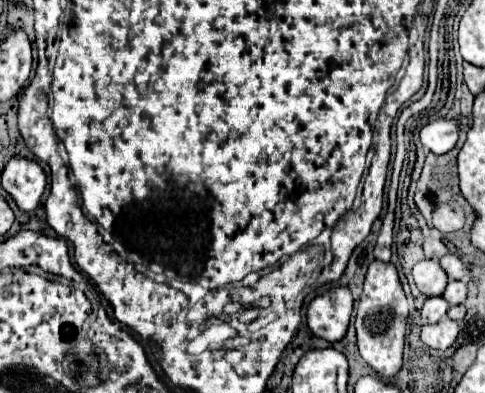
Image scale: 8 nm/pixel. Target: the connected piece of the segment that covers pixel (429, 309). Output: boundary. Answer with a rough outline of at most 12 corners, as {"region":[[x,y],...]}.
{"region":[[428,298],[420,310],[422,324],[434,324],[448,312],[448,302]]}

